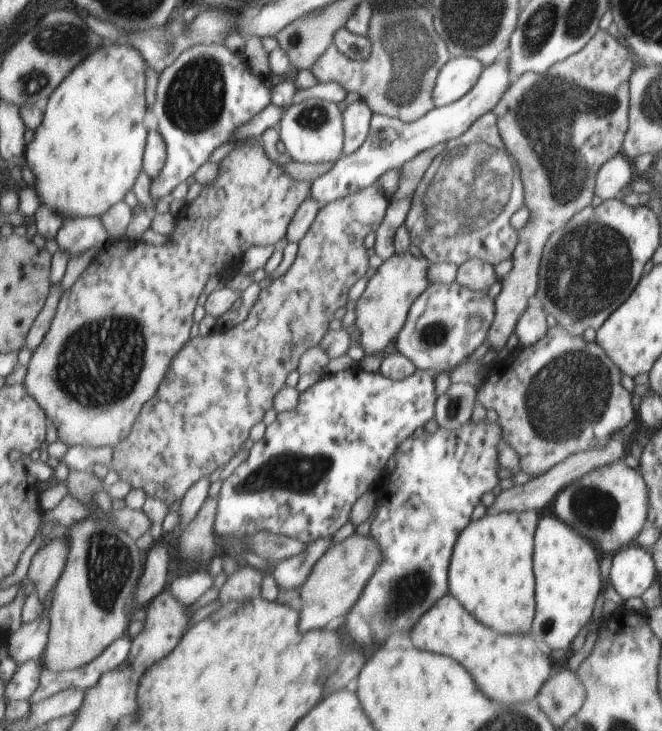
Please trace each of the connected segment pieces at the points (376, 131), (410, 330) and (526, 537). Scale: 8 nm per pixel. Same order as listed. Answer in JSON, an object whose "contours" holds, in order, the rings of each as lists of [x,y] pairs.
{"contours":[[[[503,55],[491,65],[482,68],[475,85],[464,96],[456,99],[452,104],[433,108],[431,112],[427,112],[415,121],[399,121],[373,113],[370,117],[368,138],[363,145],[355,153],[342,155],[333,164],[323,167],[323,174],[310,184],[308,198],[323,206],[333,200],[350,196],[374,185],[385,172],[401,169],[405,162],[412,160],[417,154],[437,144],[446,144],[449,140],[458,138],[477,118],[495,107],[510,84],[507,57]]],[[[456,281],[432,283],[413,303],[405,326],[395,340],[395,351],[405,356],[415,369],[436,374],[458,367],[485,338],[487,326],[493,323],[494,300],[486,292],[473,291]]],[[[535,511],[501,512],[486,514],[467,524],[467,532],[459,536],[455,560],[451,560],[451,594],[463,604],[467,612],[497,634],[522,634],[530,632],[536,606],[535,581],[532,574],[533,538],[537,532],[539,513]]]]}

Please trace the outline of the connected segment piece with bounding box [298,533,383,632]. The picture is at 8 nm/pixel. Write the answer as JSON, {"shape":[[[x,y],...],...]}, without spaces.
{"shape":[[[353,533],[345,540],[327,548],[315,561],[309,576],[301,584],[301,592],[298,595],[301,604],[298,610],[299,632],[321,630],[331,620],[341,618],[347,612],[347,608],[354,606],[362,595],[363,588],[375,574],[375,568],[379,568],[381,560],[381,550],[369,534],[363,537]]]}

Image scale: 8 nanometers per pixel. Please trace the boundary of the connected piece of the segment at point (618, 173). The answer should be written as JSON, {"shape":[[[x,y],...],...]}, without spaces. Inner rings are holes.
{"shape":[[[618,153],[609,162],[604,163],[601,170],[597,171],[595,196],[600,198],[602,202],[606,199],[618,199],[622,189],[632,178],[632,162]]]}

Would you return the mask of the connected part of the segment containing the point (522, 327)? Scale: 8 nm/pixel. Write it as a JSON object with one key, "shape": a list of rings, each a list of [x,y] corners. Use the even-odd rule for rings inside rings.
{"shape":[[[532,298],[526,311],[518,320],[517,328],[515,328],[515,334],[519,340],[518,347],[531,347],[546,334],[548,329],[546,328],[545,316],[541,302],[537,298]]]}

